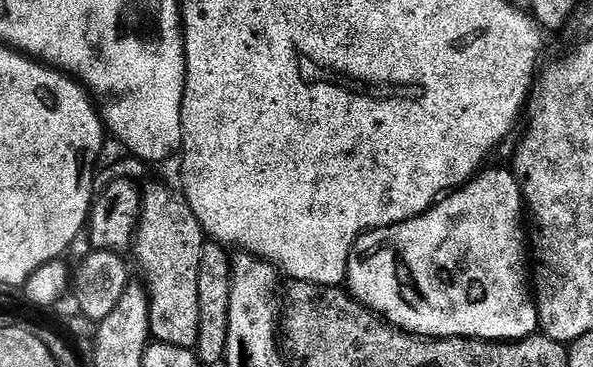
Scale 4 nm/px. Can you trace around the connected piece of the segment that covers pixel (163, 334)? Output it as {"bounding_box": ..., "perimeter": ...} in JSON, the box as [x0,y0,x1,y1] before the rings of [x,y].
{"bounding_box":[133,182,205,350],"perimeter":[[[159,182],[145,186],[143,218],[135,235],[133,254],[143,261],[151,277],[151,338],[177,348],[195,350],[199,344],[201,303],[197,301],[197,272],[201,272],[201,252],[205,241],[203,225],[193,216],[178,193]]]}

